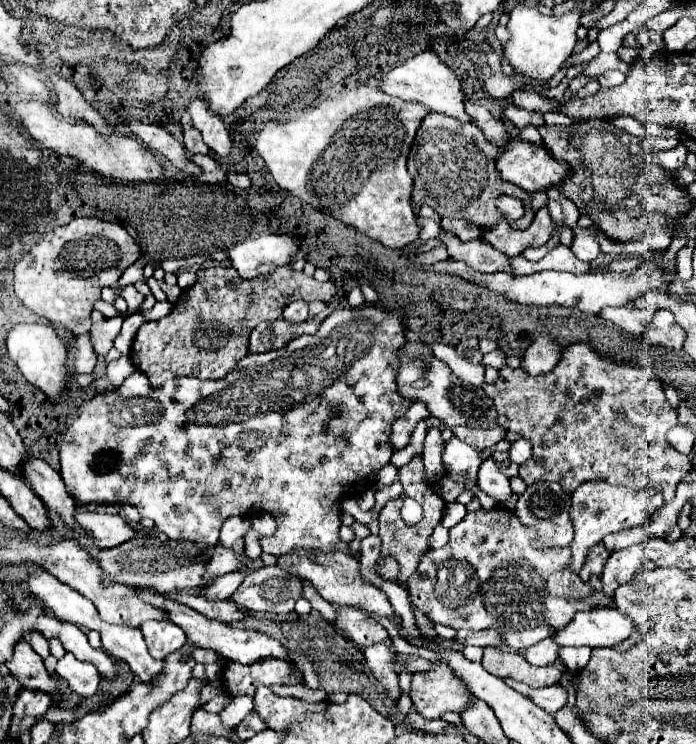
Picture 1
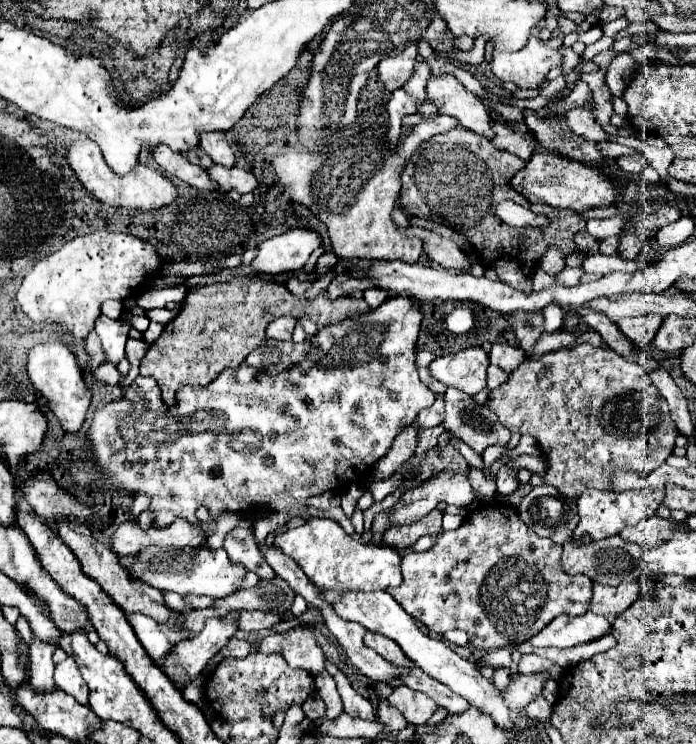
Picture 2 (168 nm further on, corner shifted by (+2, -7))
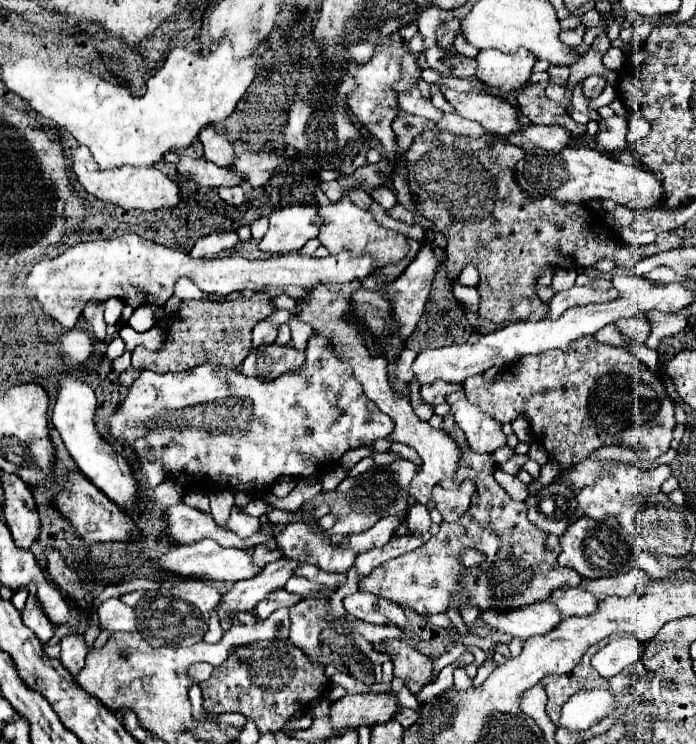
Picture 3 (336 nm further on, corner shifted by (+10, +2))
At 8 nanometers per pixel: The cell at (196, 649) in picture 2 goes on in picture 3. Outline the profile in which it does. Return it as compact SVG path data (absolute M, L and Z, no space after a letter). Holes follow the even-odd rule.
M280 558L272 564L268 564L258 576L236 582L222 596L222 600L216 608L220 622L232 620L234 614L250 612L260 600L264 600L264 596L268 596L270 592L274 592L278 588L284 588L286 580L292 576L292 570L296 568L294 564L298 564L298 562L294 562L290 558Z

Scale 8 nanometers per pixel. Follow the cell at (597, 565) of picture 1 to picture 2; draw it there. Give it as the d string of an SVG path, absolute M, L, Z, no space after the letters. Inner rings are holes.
M620 535L606 537L600 541L592 541L586 537L582 537L578 541L568 539L564 543L564 553L562 553L562 567L566 573L570 573L570 575L584 573L592 581L602 583L602 585L620 585L624 581L636 581L644 573L644 561L646 559L644 559L642 547L620 539Z

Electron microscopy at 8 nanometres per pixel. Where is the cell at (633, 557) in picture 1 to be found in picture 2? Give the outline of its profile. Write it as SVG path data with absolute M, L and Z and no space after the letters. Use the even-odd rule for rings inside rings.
M638 581L622 583L618 587L606 587L594 583L594 595L590 599L588 611L616 619L624 609L628 609L638 599Z

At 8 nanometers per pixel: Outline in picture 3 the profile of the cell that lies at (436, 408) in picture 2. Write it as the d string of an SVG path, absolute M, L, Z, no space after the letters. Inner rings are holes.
M428 384L428 386L420 386L420 396L428 406L436 406L444 402L444 396L454 392L454 390L462 390L462 384Z

